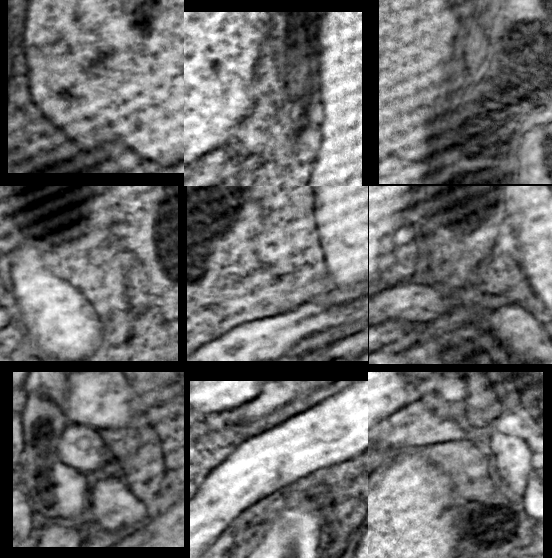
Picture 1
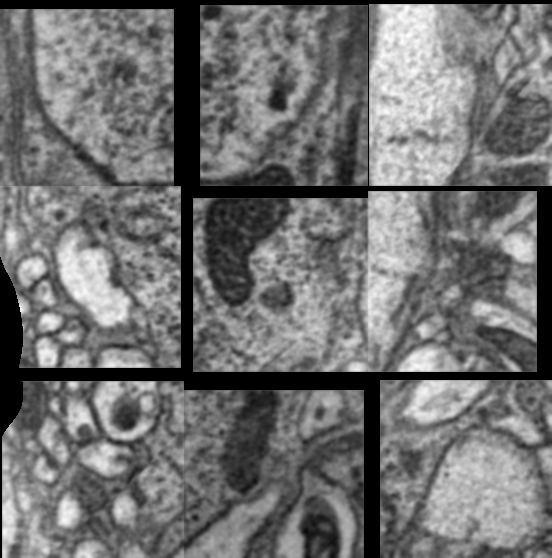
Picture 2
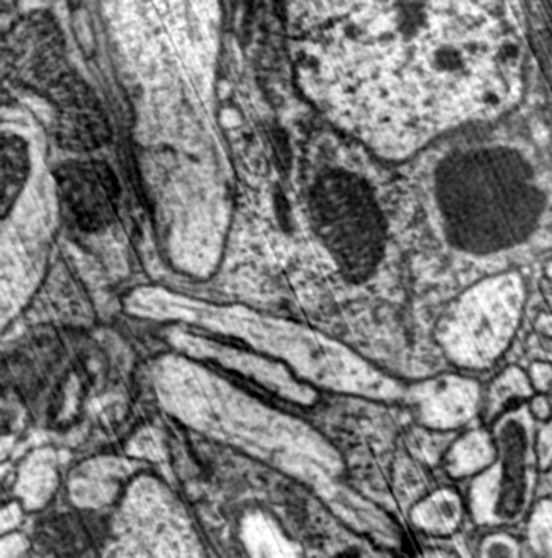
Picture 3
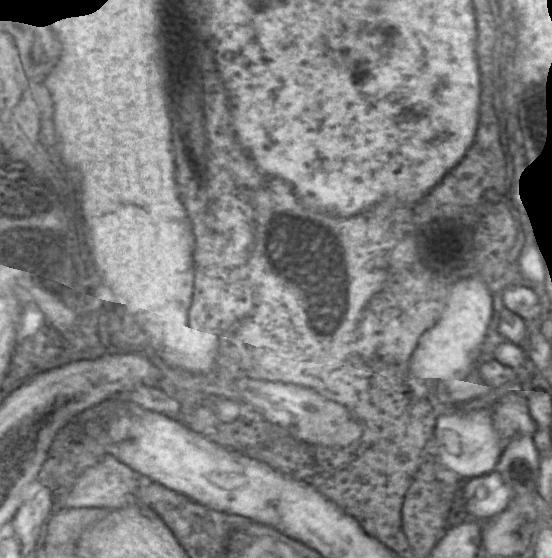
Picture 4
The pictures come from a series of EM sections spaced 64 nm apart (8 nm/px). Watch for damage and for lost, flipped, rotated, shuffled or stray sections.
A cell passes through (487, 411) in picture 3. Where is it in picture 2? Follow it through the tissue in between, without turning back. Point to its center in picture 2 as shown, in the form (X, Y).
(74, 361)

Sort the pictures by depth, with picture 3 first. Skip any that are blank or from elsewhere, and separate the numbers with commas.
3, 1, 4, 2

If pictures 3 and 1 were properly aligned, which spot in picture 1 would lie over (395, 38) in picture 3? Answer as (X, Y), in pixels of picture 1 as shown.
(158, 35)

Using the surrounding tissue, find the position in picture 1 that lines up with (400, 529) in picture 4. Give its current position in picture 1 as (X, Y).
(165, 474)

